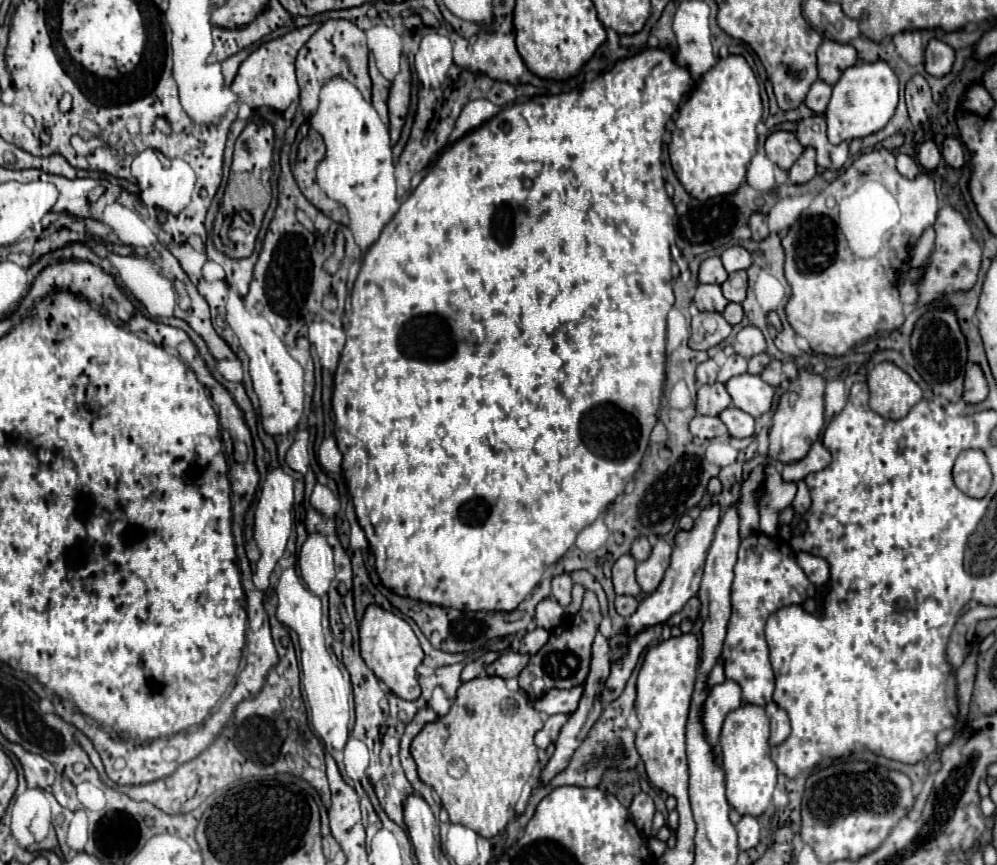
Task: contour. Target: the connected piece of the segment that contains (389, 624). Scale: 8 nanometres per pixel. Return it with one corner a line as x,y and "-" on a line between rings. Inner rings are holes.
368,606
364,620
360,624
360,650
362,650
362,658
366,666
376,674
380,682
388,686
390,692
394,692
396,696
404,700
416,700
420,696
422,690
418,684
416,668
422,664
424,652
420,648
420,642
414,630
404,618
380,606

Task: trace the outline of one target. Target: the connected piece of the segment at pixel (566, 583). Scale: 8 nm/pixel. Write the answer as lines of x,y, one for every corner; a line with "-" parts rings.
558,574
552,580
552,596
560,602
562,608
566,608
570,604
570,592
572,592
572,578
570,574

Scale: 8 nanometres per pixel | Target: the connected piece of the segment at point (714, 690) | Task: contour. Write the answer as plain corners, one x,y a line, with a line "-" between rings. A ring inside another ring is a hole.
726,680
726,682
722,682
722,684
710,686
710,690
708,690
708,700
704,700
704,732
708,732
708,744
712,744
712,754
716,756
716,760
718,760
718,756
720,756
720,750
718,750
718,736
720,736
720,730
722,730
722,722
724,722
726,714
732,712
732,710
736,710
740,704
742,704
742,696
740,696
740,686
738,686
736,682

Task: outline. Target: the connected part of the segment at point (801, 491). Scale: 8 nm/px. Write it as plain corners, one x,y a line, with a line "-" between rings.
804,480
798,482
798,492
796,492
796,498
792,500
792,508
796,514
804,514
808,508
810,508
810,490
806,486

